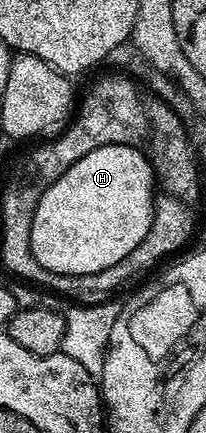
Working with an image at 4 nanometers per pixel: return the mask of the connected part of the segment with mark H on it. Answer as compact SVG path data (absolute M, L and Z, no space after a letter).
M133 143L102 145L98 149L92 150L91 153L85 154L75 165L69 166L64 174L61 174L55 180L49 181L41 189L38 205L34 211L32 218L32 230L30 231L30 245L32 246L32 254L36 258L36 262L40 262L40 266L44 266L44 270L52 270L56 274L96 274L100 270L108 270L108 266L116 266L116 262L132 253L136 246L144 241L144 236L148 234L150 223L153 221L154 205L156 199L156 168L152 163L151 157L140 150L141 147L135 146Z

